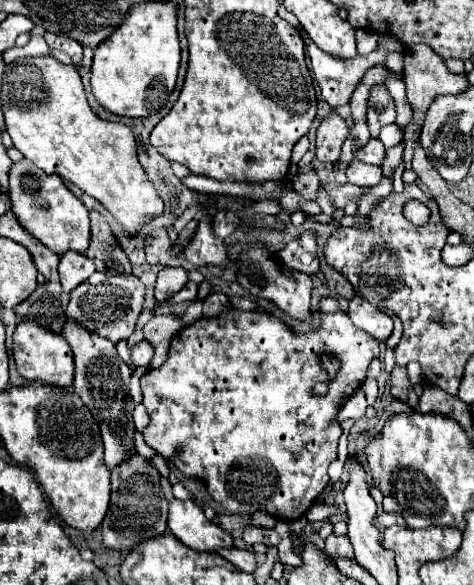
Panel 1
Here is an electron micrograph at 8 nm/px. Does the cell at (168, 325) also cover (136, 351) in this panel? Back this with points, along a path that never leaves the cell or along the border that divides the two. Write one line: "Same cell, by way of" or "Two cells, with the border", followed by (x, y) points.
Two cells, with the border (144, 339), (148, 339), (148, 341), (152, 343), (154, 348), (154, 356), (152, 362), (149, 365), (149, 368)

